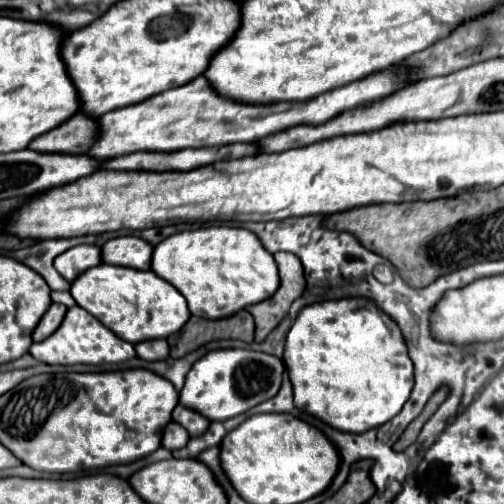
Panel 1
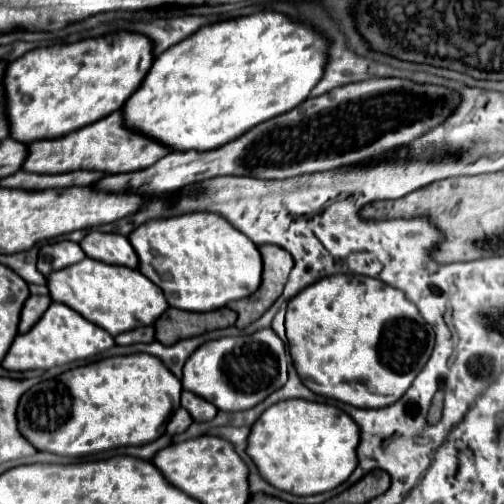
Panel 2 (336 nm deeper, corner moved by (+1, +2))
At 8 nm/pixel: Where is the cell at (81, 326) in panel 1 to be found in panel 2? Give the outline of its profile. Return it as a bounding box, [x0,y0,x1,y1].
[1,303,115,371]

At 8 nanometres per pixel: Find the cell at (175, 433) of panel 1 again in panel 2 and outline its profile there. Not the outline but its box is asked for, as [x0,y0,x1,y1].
[167,407,193,435]

